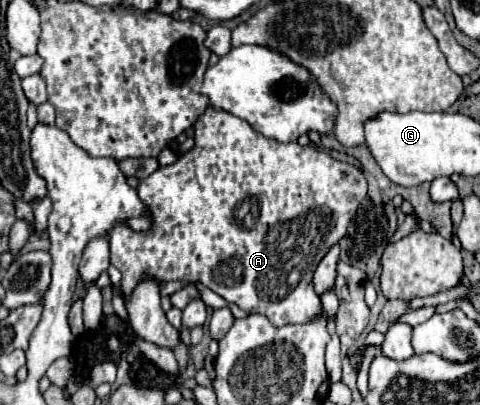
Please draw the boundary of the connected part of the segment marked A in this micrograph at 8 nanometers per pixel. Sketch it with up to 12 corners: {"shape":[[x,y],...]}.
{"shape":[[208,107],[140,179],[136,285],[202,283],[272,325],[366,197],[356,165]]}

